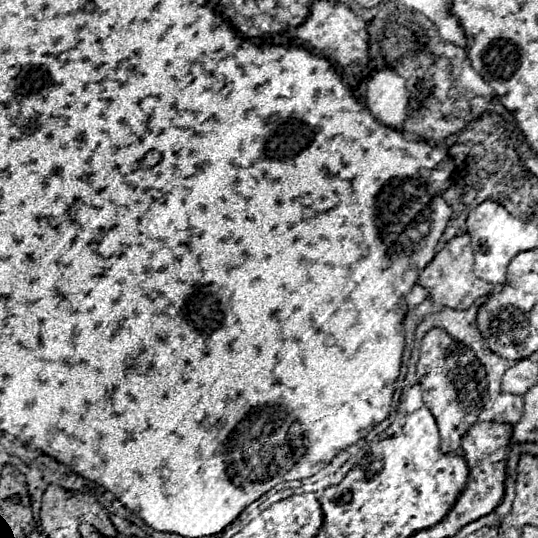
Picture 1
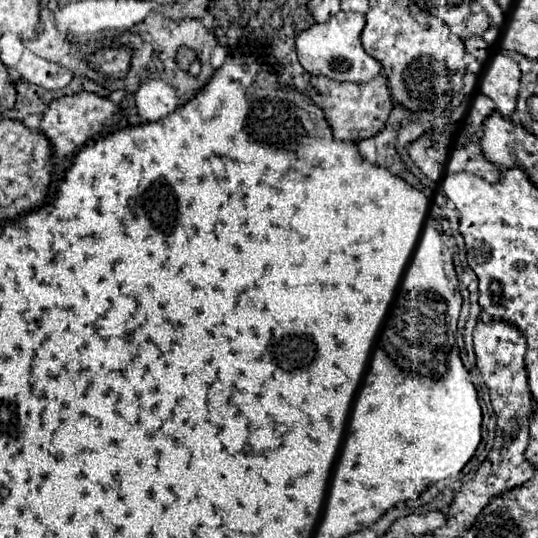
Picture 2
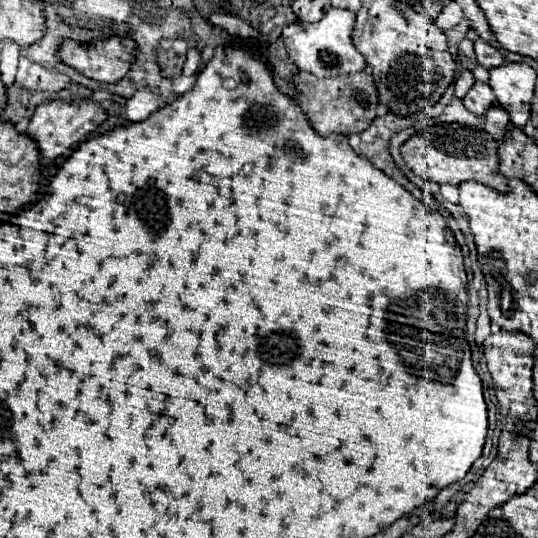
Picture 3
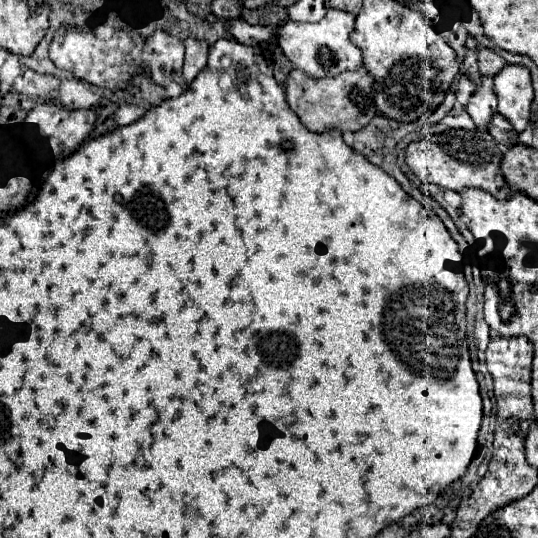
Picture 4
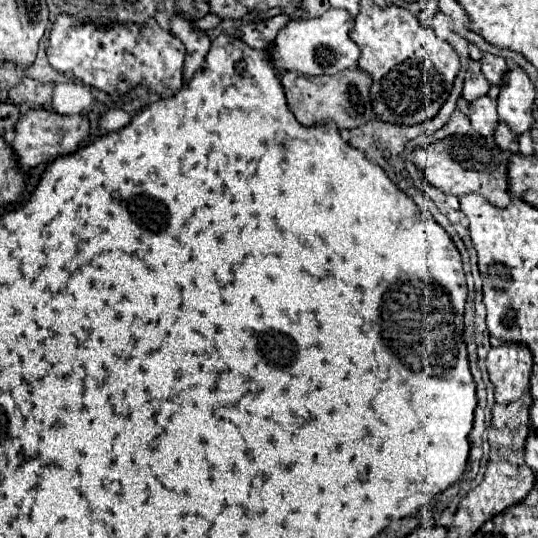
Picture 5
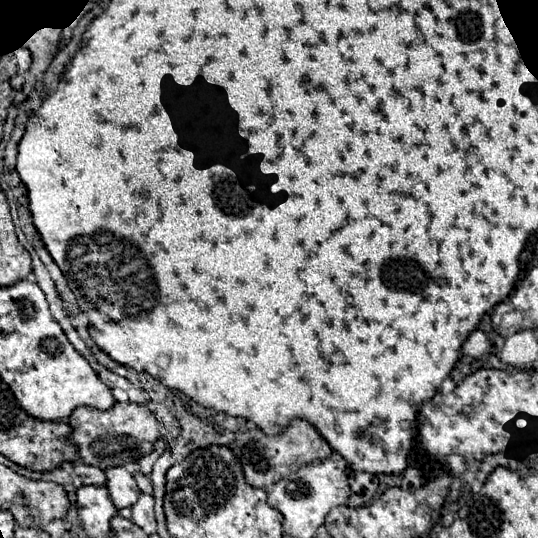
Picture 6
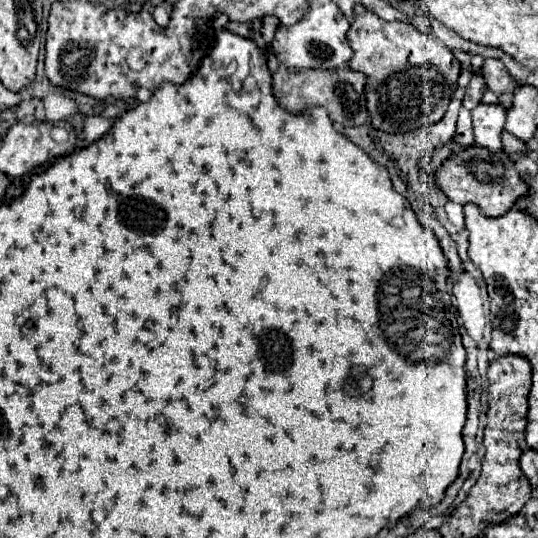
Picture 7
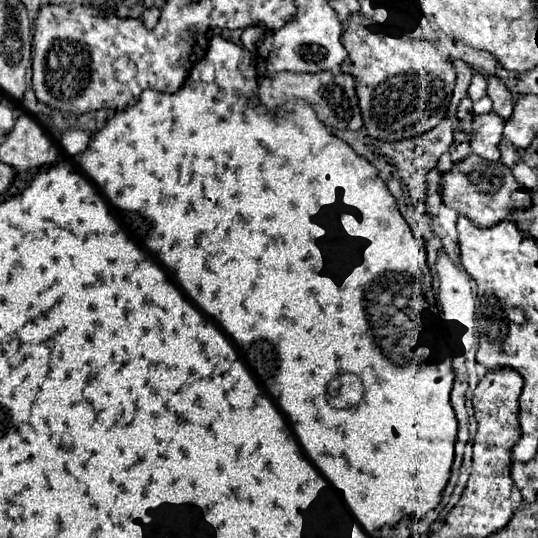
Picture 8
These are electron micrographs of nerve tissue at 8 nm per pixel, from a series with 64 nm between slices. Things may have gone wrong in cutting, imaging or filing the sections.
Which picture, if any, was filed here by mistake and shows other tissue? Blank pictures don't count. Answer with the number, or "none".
none

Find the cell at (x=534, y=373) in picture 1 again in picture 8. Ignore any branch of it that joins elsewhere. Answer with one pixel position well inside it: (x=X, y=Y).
(x=487, y=129)

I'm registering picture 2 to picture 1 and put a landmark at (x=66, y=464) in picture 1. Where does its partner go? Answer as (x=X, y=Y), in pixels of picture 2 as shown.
(x=355, y=527)

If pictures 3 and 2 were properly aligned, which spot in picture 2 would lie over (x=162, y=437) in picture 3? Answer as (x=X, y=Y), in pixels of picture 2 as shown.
(x=171, y=440)

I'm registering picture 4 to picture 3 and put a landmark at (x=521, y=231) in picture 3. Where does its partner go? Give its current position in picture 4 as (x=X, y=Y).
(x=521, y=231)

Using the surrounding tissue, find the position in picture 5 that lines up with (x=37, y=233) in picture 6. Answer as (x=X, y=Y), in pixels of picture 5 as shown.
(x=471, y=388)

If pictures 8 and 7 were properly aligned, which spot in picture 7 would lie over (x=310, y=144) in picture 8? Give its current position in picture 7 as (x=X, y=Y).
(x=316, y=139)

